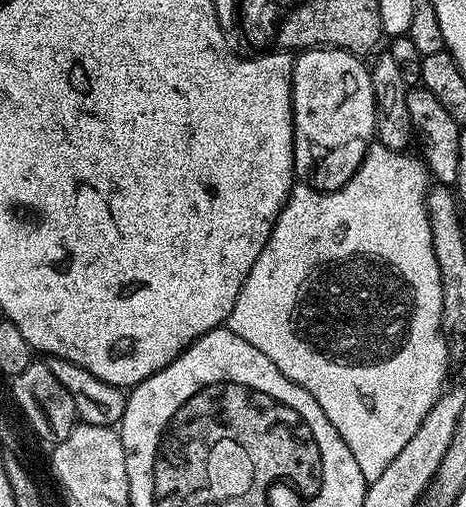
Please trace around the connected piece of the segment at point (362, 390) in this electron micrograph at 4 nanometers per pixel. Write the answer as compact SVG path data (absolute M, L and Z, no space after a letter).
M375 142L368 147L358 170L337 191L319 192L311 188L306 182L296 183L291 189L285 206L279 211L279 217L273 226L269 242L265 242L265 250L261 250L257 262L253 262L253 270L249 270L249 274L243 283L243 289L237 294L237 302L233 306L229 321L229 327L232 332L236 332L238 336L245 338L245 342L249 342L249 346L257 346L257 350L261 350L261 354L265 354L265 358L269 358L269 362L273 362L273 366L277 366L277 370L281 370L281 374L285 374L293 382L297 382L297 386L309 390L309 394L313 394L313 398L317 398L317 406L321 406L325 410L325 418L329 418L329 422L333 422L333 426L337 426L337 434L341 434L341 438L345 438L349 450L353 450L353 458L357 458L357 466L361 466L361 474L369 482L381 478L381 474L393 462L393 458L397 458L397 454L401 454L401 450L405 450L405 444L409 442L409 438L413 438L413 434L417 434L417 426L421 426L425 414L429 414L429 410L439 401L439 397L445 388L443 376L439 373L439 348L441 352L441 340L440 337L439 340L435 337L438 332L439 335L441 332L441 296L438 291L431 292L431 287L436 287L436 277L434 275L427 276L427 264L429 268L429 229L425 223L425 204L421 196L418 196L415 192L411 192L411 172L409 169L403 168L403 158L405 158L403 152L395 152L391 148L386 148L384 144Z

